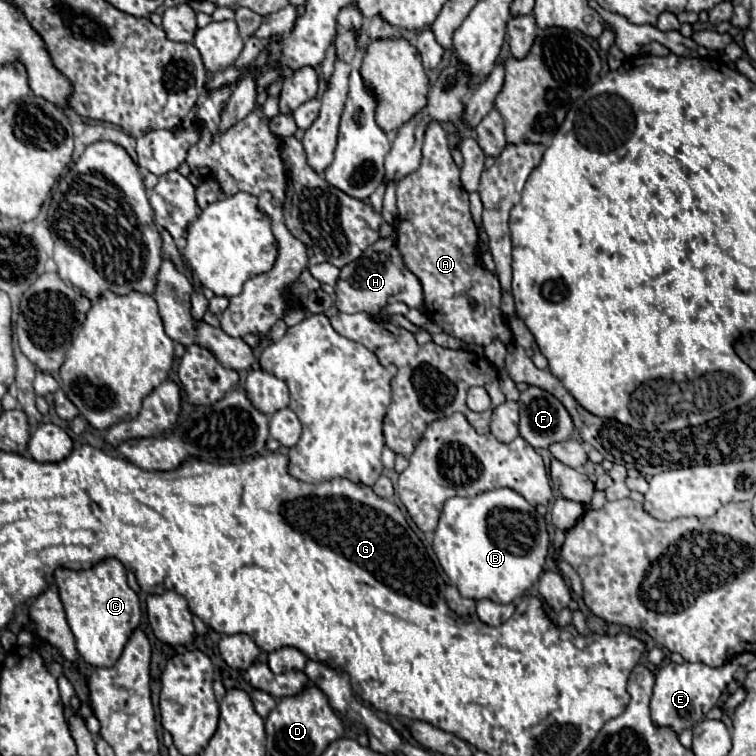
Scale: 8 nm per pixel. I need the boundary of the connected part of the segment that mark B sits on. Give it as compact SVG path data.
M493 489L475 497L451 497L445 503L435 529L433 551L463 597L513 603L543 573L549 533L545 519L519 493Z

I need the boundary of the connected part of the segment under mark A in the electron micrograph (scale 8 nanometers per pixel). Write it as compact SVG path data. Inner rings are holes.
M431 121L425 129L419 169L397 183L397 207L397 245L407 267L423 285L425 315L445 333L465 343L489 345L493 339L509 343L513 333L499 311L501 285L493 273L479 267L477 229L469 213L469 195L461 187L459 167L451 159L447 133L439 121Z

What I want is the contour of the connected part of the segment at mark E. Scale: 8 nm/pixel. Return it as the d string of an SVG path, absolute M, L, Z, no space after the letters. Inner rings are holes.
M683 663L683 665L663 665L657 673L657 681L651 695L651 721L657 727L669 727L673 733L681 733L683 729L695 727L695 723L703 721L705 713L709 713L715 705L719 705L719 697L733 679L733 665L727 663L723 667L711 669L703 663Z

